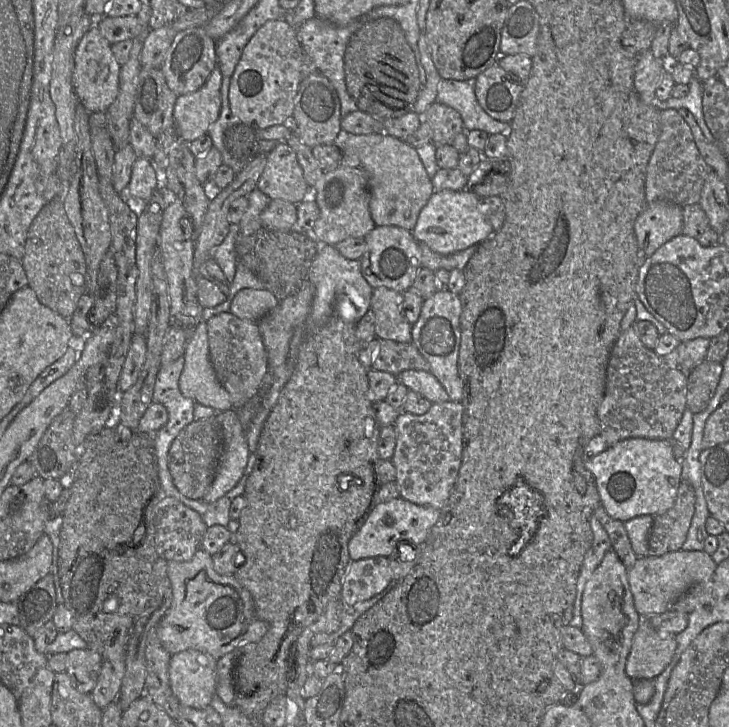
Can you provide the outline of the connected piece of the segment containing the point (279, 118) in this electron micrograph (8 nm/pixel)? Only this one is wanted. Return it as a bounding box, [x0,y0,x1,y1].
[228,18,303,129]

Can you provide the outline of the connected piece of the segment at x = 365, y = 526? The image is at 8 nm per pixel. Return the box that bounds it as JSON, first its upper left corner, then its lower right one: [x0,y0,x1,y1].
[348,497,440,560]

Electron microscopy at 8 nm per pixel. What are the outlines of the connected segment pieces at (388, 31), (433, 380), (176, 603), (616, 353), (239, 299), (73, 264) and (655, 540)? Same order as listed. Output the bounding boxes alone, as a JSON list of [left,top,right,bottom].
[[344,17,420,121],[397,370,450,403],[156,547,268,661],[598,324,687,447],[229,289,278,322],[21,199,89,319],[648,479,695,556]]

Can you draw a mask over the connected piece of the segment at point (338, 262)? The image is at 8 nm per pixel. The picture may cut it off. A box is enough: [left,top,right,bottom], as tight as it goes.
[304,244,374,339]

